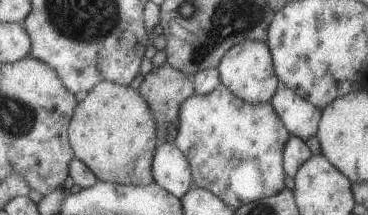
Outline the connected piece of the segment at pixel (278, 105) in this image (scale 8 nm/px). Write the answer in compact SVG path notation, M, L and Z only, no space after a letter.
M281 85L270 104L294 136L307 141L309 137L318 134L322 110L298 96L292 89Z

